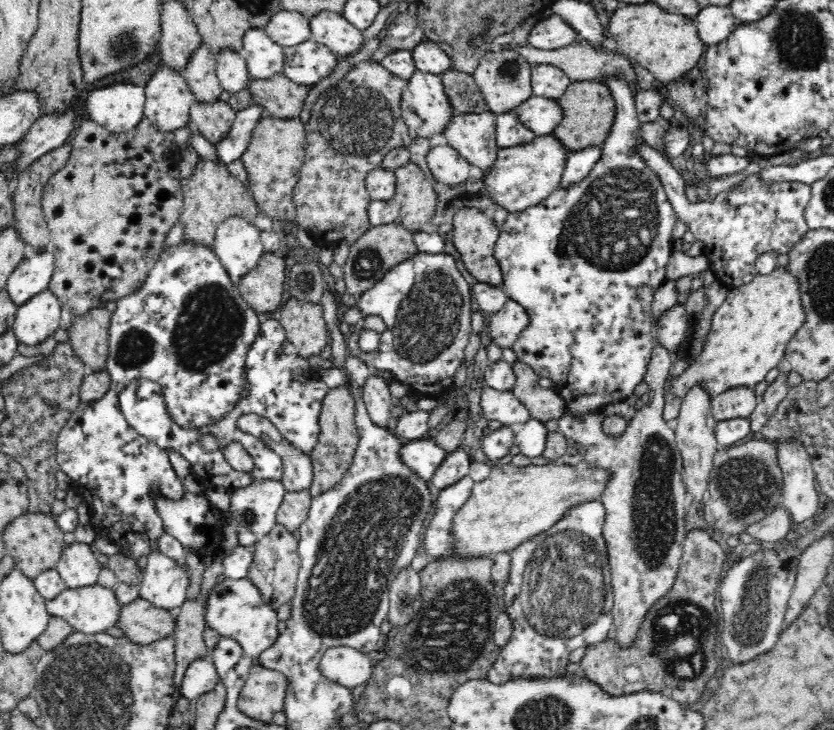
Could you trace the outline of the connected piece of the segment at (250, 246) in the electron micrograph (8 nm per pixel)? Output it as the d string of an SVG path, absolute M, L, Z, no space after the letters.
M229 215L218 225L213 250L218 255L234 284L254 268L265 253L261 231L252 219Z

